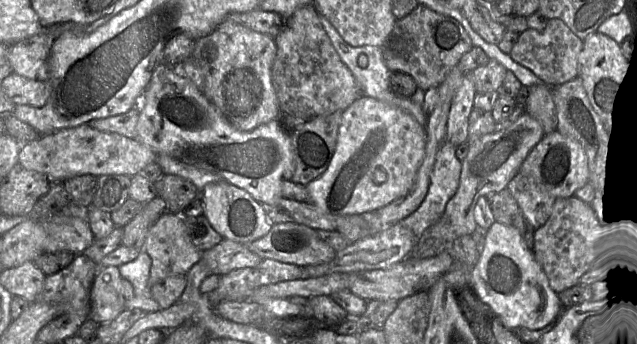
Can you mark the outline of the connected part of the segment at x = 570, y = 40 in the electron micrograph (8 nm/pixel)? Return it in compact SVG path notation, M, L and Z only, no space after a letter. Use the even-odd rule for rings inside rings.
M549 19L544 30L528 28L520 33L510 56L513 60L530 69L547 85L560 85L579 76L578 55L584 40L578 37L563 20Z

